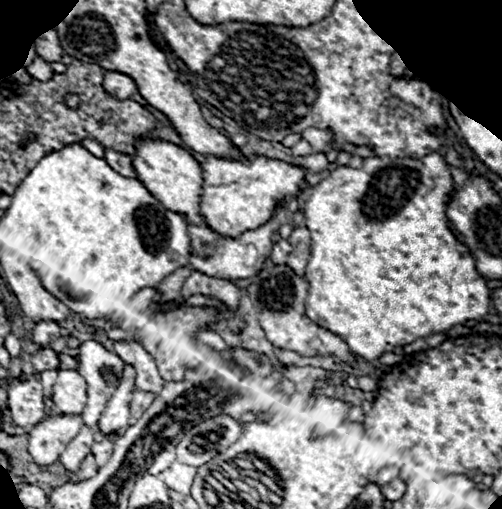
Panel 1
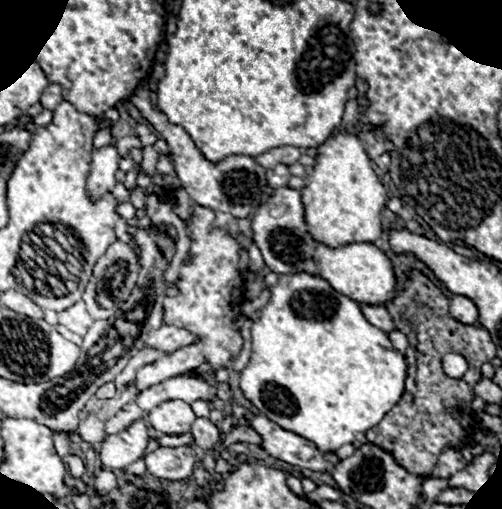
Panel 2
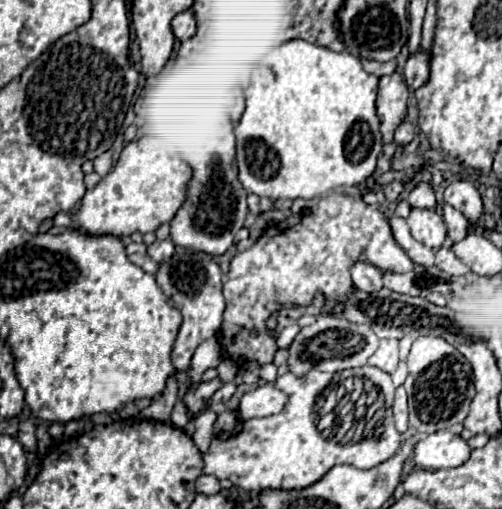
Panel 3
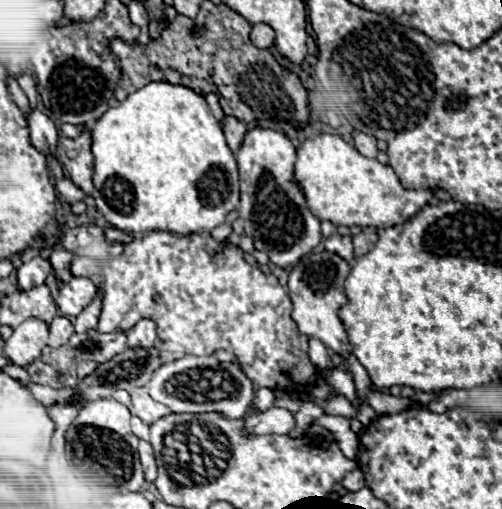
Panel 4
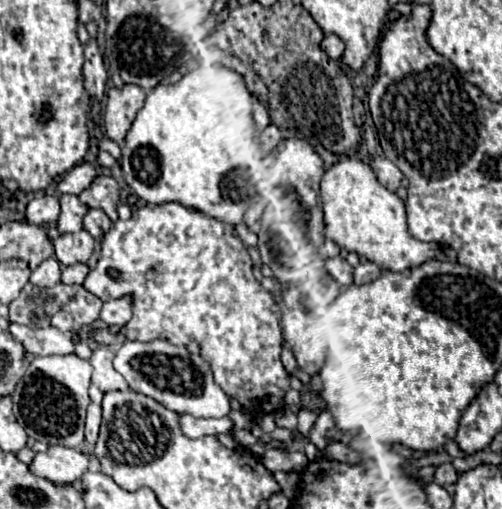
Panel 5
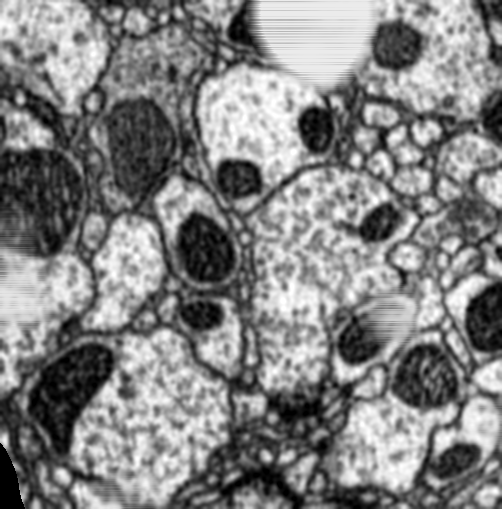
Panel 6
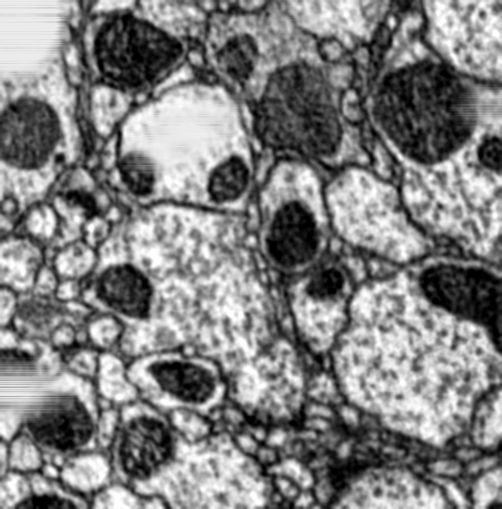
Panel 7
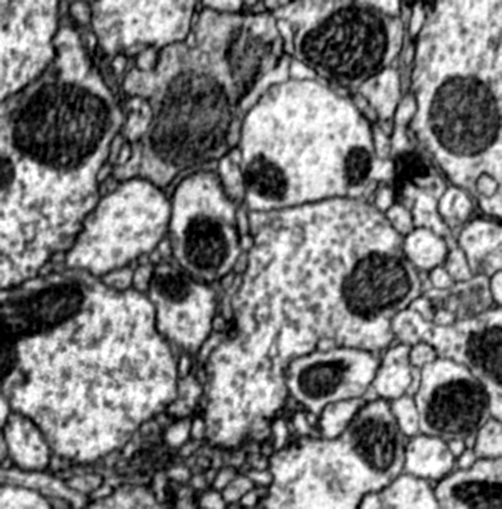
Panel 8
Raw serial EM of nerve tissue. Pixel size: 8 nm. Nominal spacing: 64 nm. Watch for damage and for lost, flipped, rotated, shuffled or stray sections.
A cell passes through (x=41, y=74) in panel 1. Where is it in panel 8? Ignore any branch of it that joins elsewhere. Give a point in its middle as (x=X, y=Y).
(x=227, y=0)

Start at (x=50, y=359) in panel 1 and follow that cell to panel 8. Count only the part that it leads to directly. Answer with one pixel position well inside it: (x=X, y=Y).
(x=400, y=218)

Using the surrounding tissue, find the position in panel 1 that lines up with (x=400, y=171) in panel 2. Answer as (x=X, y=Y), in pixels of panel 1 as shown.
(x=271, y=128)

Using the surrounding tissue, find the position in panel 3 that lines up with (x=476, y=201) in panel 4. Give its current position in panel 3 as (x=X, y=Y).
(x=15, y=243)

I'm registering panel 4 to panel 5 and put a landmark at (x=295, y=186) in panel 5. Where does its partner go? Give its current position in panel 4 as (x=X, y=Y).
(x=277, y=179)

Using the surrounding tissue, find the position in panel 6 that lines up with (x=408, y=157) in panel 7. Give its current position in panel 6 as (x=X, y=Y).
(x=67, y=235)

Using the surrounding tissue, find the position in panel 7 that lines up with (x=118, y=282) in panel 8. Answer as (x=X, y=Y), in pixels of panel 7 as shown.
(x=385, y=271)

